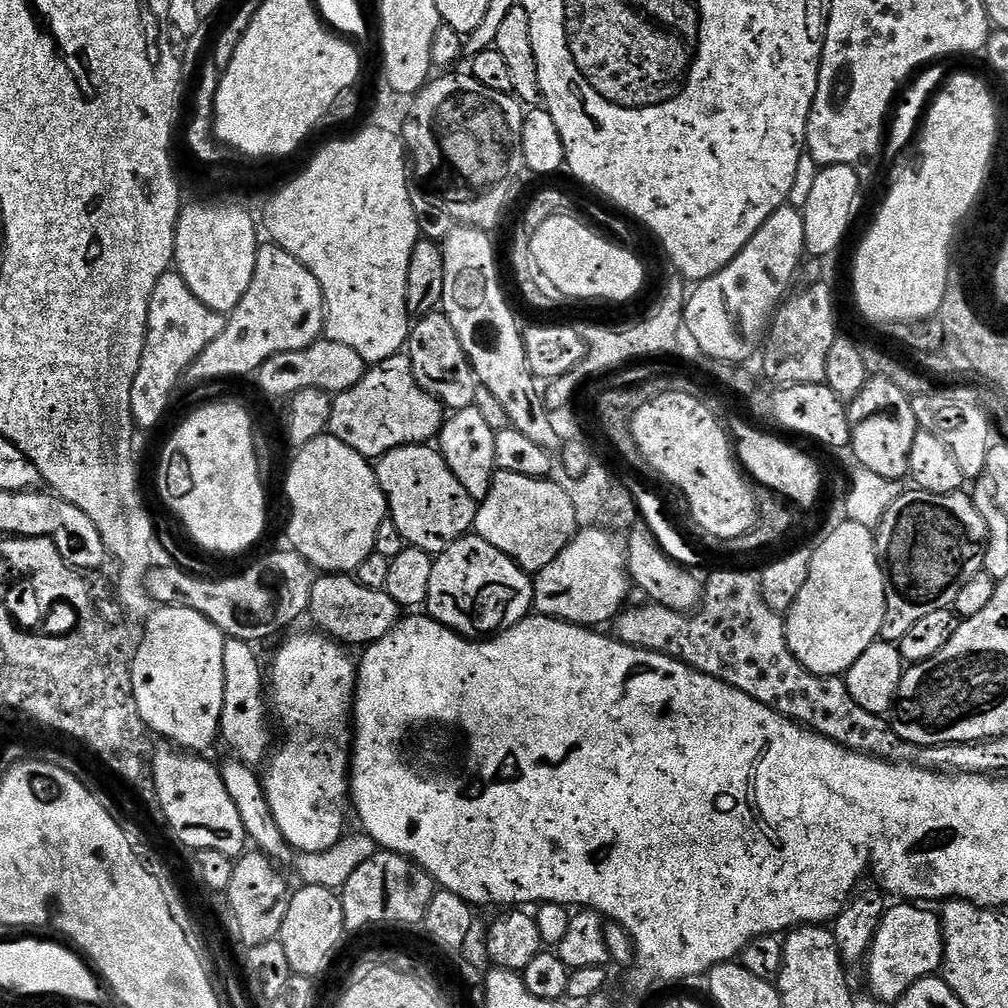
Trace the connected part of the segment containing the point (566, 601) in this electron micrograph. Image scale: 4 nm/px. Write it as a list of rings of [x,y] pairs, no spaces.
[[[580,528],[566,547],[540,572],[535,573],[532,586],[532,603],[535,611],[542,616],[552,616],[556,620],[564,620],[567,624],[581,626],[602,626],[611,621],[616,613],[625,607],[624,599],[628,596],[630,579],[625,564],[625,553],[621,545],[612,541],[611,531],[602,529]]]

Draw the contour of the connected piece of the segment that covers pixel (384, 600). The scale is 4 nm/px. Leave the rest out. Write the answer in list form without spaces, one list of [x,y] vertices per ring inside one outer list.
[[[320,574],[313,579],[312,595],[308,602],[307,615],[323,635],[341,645],[360,644],[367,646],[380,640],[401,619],[400,605],[379,588],[367,588],[348,574]]]

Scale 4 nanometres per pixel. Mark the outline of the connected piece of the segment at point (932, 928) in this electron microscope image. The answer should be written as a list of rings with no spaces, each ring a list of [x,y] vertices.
[[[896,902],[896,904],[885,911],[881,918],[881,924],[874,934],[873,942],[869,947],[866,957],[868,964],[868,988],[873,997],[882,1001],[885,1006],[895,1005],[897,1000],[910,990],[920,980],[927,976],[935,976],[941,971],[944,962],[944,927],[940,925],[939,915],[935,911],[931,912],[931,907],[917,906],[912,902]]]

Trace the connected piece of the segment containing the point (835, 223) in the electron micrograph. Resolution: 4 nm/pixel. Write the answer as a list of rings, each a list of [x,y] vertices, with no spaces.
[[[850,166],[821,167],[808,188],[808,197],[802,203],[804,214],[804,246],[809,257],[830,257],[848,236],[852,215],[856,212],[856,199],[860,196],[862,177]]]

